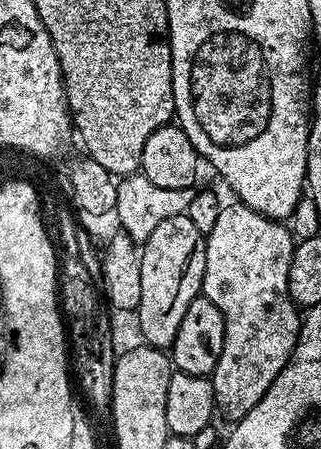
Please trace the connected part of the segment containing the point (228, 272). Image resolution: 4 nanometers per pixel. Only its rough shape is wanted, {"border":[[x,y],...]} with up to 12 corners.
{"border":[[241,202],[205,237],[225,321],[209,378],[237,421],[291,360],[297,239]]}

